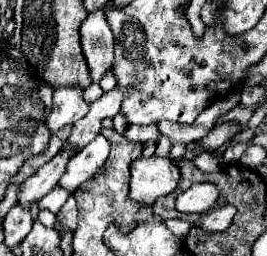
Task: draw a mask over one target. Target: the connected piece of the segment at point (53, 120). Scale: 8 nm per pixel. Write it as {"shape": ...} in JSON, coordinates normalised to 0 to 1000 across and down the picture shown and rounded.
{"shape":[[[217,340],[202,355],[202,410],[195,410],[195,441],[172,457],[172,496],[187,496],[187,520],[210,520],[217,504],[232,504],[255,480],[285,480],[292,465],[307,465],[330,426],[337,402],[315,395],[307,379],[307,340]]]}

